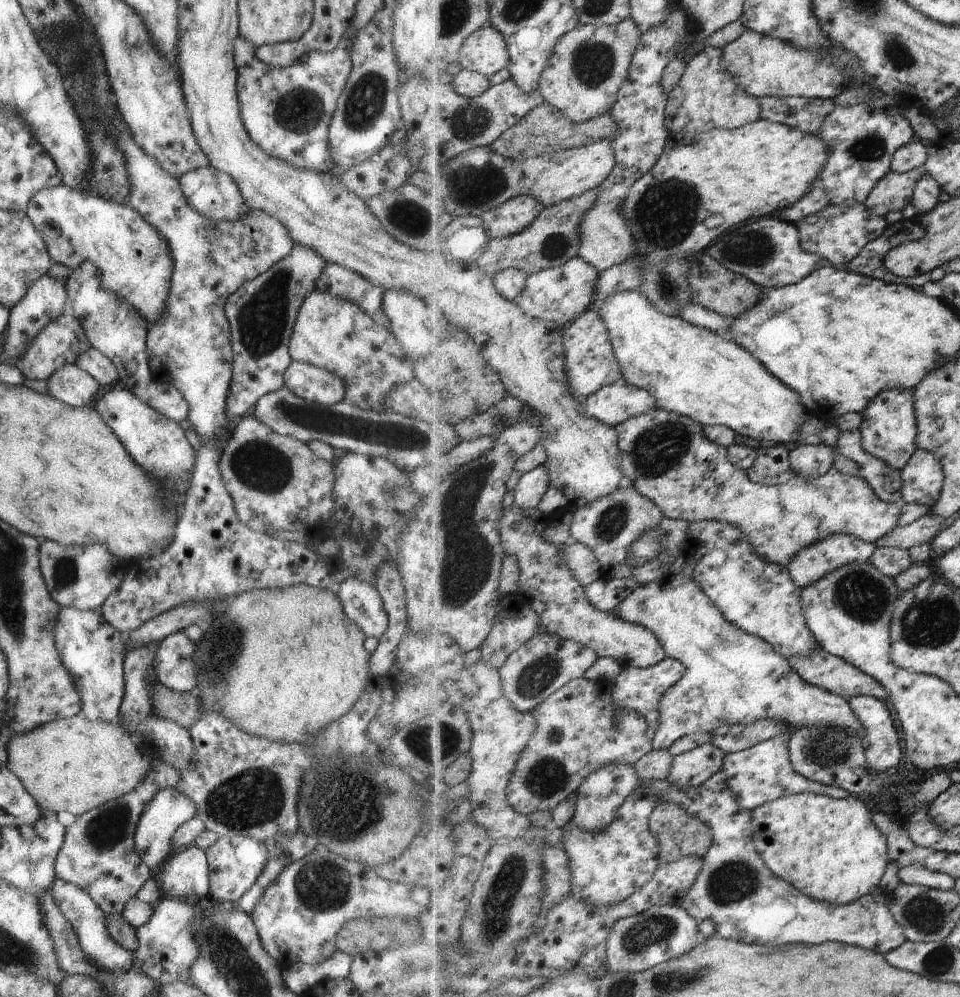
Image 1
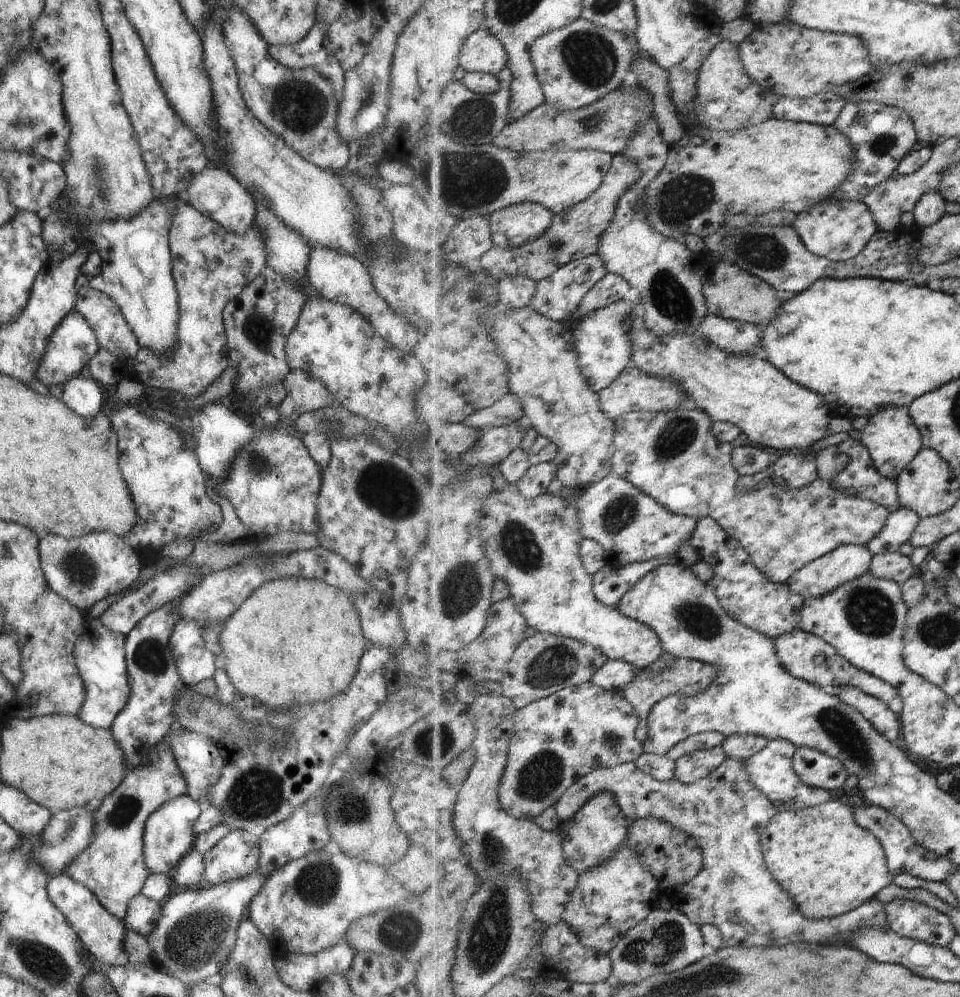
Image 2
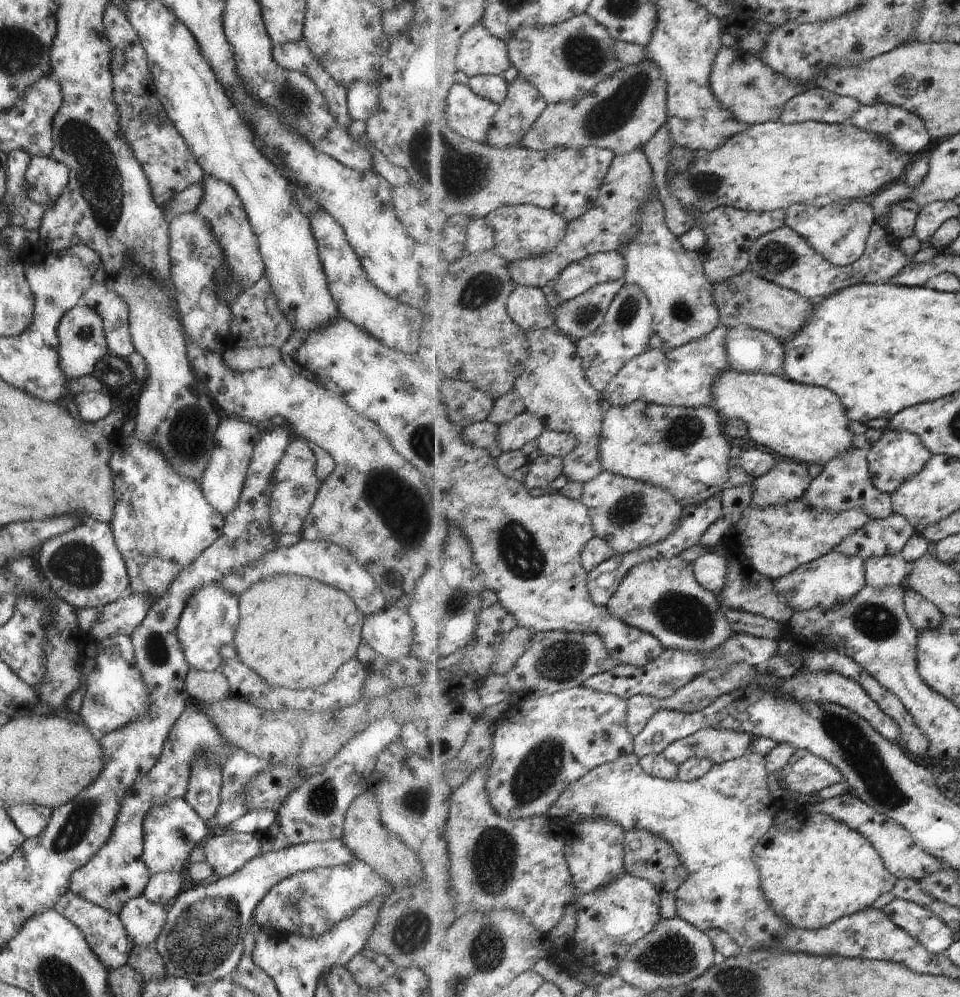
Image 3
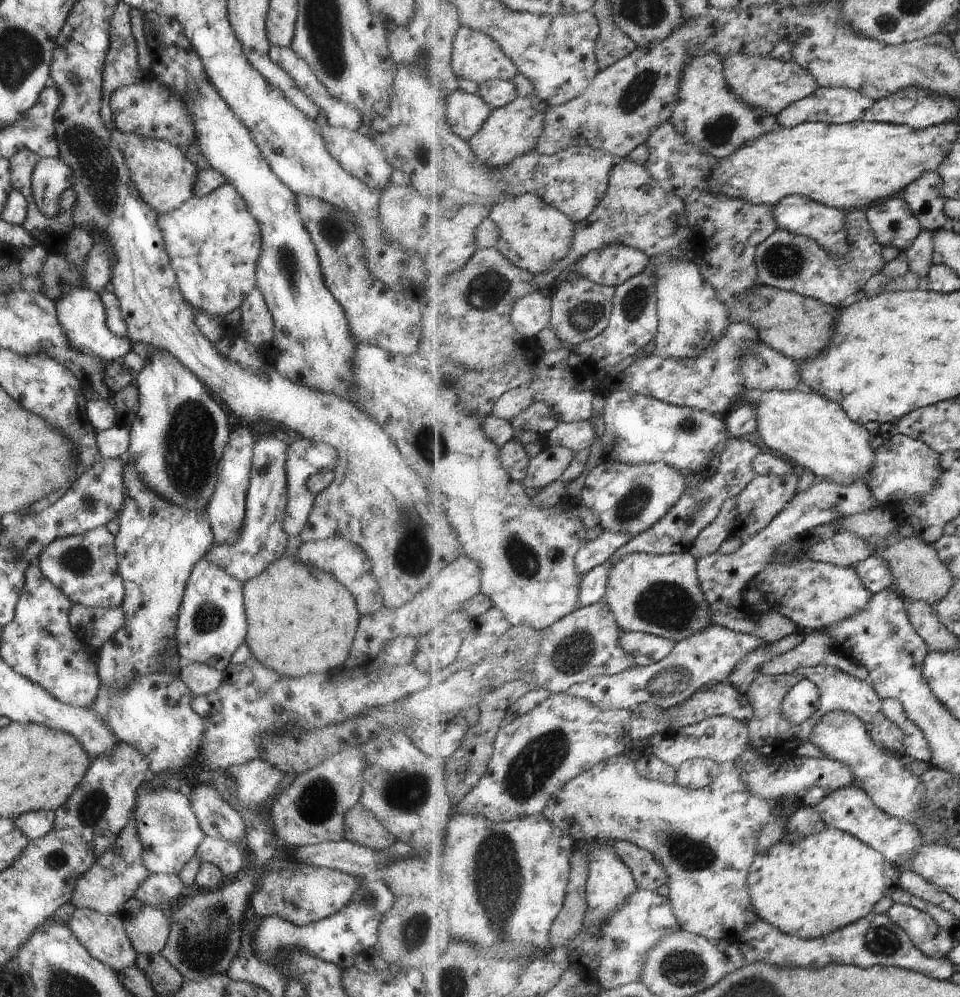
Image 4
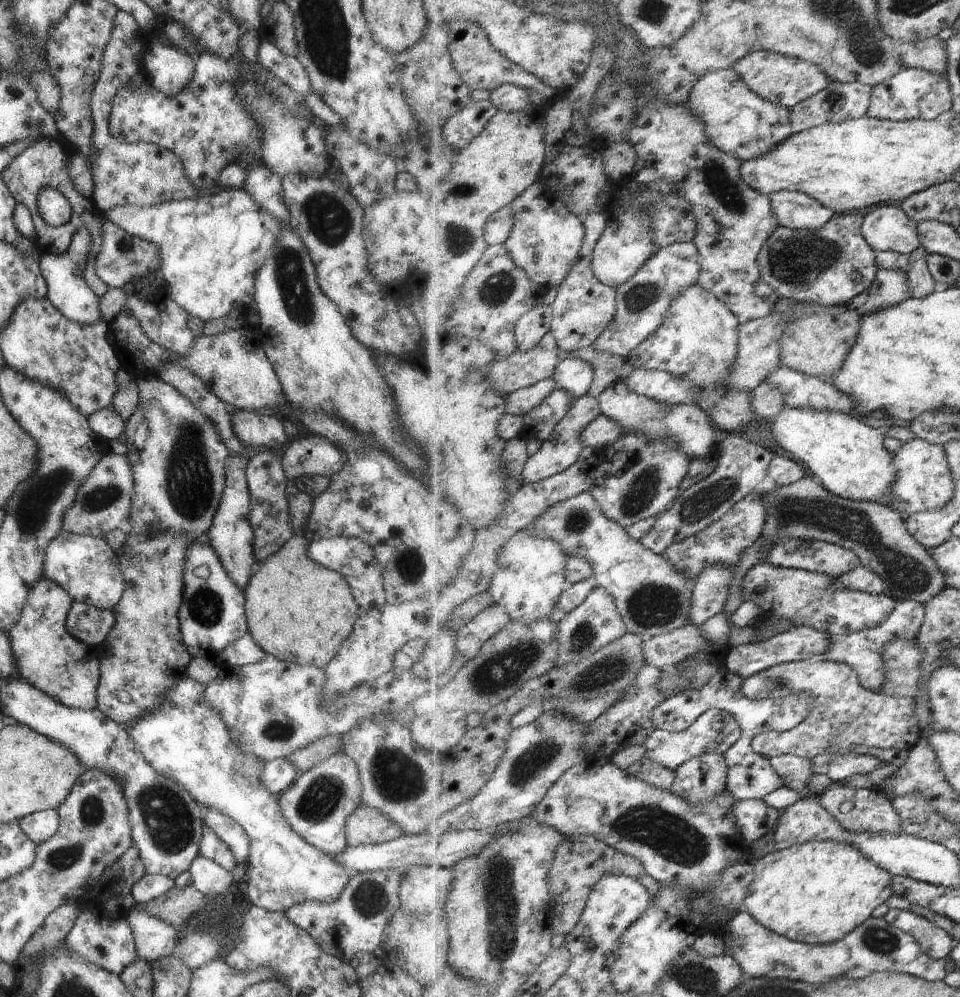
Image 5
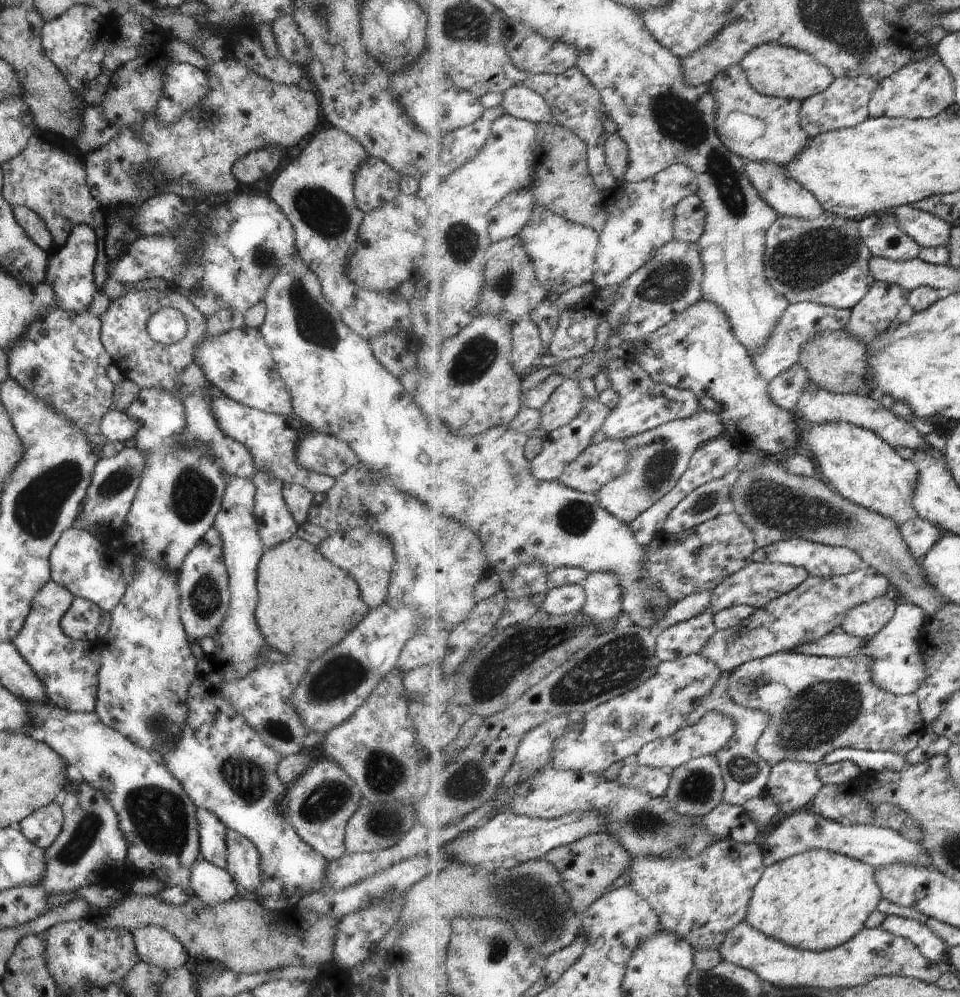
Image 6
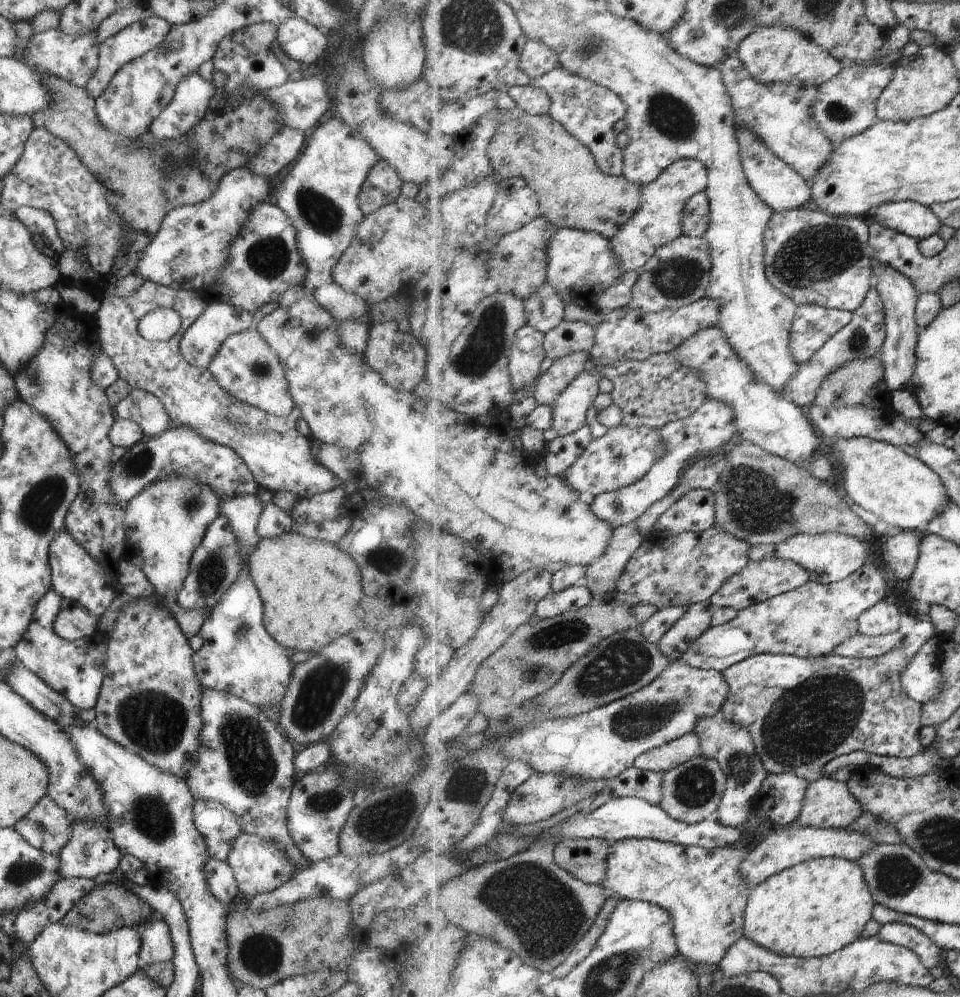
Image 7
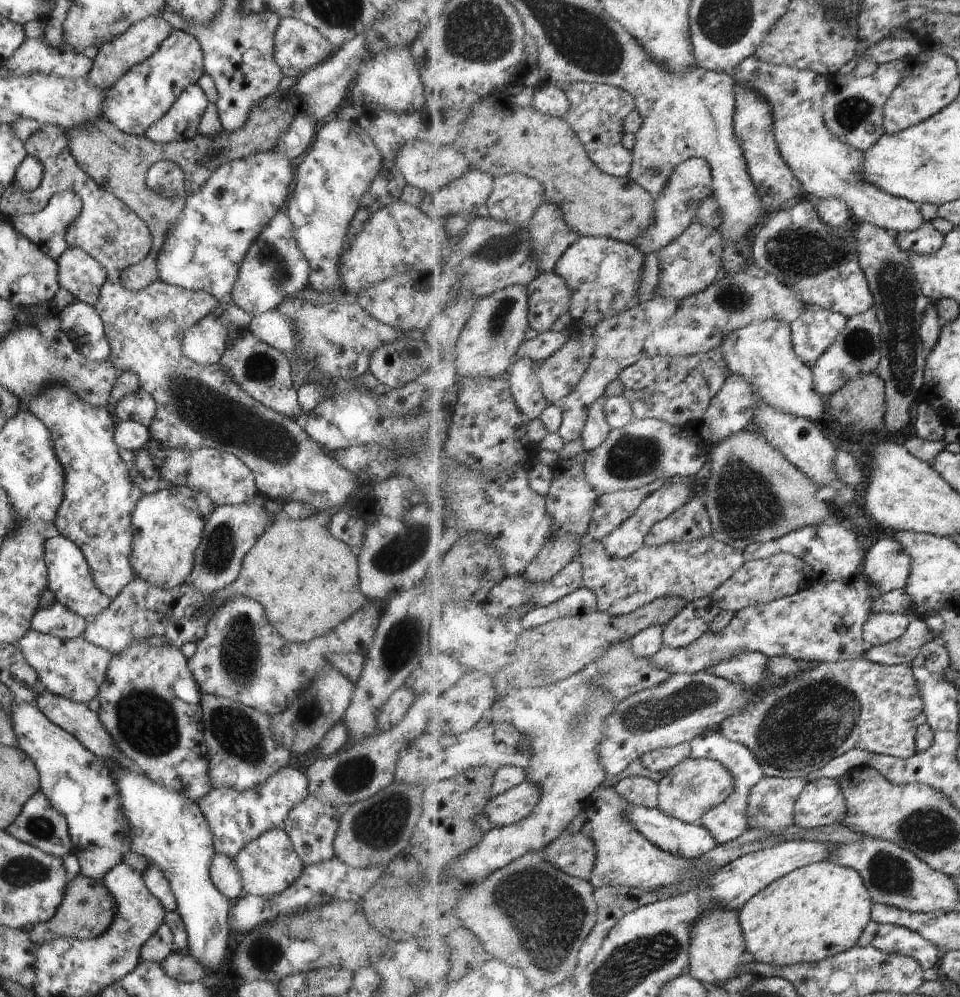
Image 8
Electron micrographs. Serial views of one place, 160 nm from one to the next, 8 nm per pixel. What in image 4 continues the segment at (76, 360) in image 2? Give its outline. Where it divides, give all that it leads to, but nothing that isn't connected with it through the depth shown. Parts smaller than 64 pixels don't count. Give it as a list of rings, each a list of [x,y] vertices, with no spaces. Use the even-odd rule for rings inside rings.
[[[67,287],[61,289],[54,300],[56,319],[65,333],[71,348],[101,360],[120,360],[130,350],[131,343],[126,338],[111,334],[105,324],[106,314],[97,291],[89,287]]]

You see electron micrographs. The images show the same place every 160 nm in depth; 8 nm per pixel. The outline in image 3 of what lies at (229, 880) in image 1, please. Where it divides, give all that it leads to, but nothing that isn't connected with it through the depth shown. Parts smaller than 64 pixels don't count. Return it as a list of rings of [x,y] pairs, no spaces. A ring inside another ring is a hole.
[[[221,832],[210,834],[201,844],[203,860],[212,868],[212,874],[226,877],[258,852],[258,840],[247,833]]]

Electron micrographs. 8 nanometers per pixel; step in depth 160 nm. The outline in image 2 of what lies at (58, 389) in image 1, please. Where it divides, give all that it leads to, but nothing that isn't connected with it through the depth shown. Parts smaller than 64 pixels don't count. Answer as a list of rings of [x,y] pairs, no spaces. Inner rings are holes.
[[[75,374],[63,384],[60,401],[79,416],[92,417],[101,408],[101,390],[93,379]]]

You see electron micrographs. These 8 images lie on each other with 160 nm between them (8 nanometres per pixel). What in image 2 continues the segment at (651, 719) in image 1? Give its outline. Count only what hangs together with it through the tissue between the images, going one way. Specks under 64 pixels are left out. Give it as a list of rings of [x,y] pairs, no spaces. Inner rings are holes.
[[[679,659],[676,663],[661,673],[653,675],[647,669],[642,670],[638,677],[631,681],[623,692],[624,697],[631,702],[637,709],[640,723],[637,727],[637,738],[643,742],[648,735],[647,718],[653,710],[655,704],[661,699],[671,697],[673,695],[684,695],[685,697],[696,697],[704,693],[712,684],[716,682],[720,675],[720,668],[714,664],[709,664],[695,659]]]

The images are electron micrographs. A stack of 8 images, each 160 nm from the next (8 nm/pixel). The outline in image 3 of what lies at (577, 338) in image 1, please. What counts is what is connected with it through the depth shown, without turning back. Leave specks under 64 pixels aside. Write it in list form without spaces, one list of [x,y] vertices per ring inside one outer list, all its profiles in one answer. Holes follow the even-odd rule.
[[[626,282],[625,286],[617,293],[612,306],[609,307],[605,322],[591,336],[577,341],[584,371],[591,384],[603,394],[608,384],[615,378],[615,375],[619,374],[630,360],[637,358],[649,348],[653,333],[654,314],[646,292],[641,288],[641,285]]]

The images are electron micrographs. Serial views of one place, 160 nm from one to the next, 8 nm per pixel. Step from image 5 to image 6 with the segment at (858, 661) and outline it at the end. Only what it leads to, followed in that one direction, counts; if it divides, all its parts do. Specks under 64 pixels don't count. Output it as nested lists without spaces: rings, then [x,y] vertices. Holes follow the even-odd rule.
[[[905,602],[896,607],[896,615],[891,622],[866,643],[872,648],[868,657],[872,658],[872,669],[876,683],[887,692],[896,695],[916,694],[922,682],[925,682],[928,666],[922,659],[921,645],[923,643],[922,630],[929,619],[926,612],[915,603]],[[875,658],[875,664],[873,664]]]

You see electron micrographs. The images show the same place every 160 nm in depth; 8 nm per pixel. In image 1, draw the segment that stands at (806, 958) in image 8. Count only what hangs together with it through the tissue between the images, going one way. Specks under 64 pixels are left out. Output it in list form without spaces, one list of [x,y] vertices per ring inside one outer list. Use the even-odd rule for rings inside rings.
[[[815,793],[789,795],[757,807],[752,815],[756,849],[768,867],[813,900],[832,905],[854,903],[875,891],[888,871],[891,861],[887,837],[874,824],[869,808],[853,795],[844,799]]]

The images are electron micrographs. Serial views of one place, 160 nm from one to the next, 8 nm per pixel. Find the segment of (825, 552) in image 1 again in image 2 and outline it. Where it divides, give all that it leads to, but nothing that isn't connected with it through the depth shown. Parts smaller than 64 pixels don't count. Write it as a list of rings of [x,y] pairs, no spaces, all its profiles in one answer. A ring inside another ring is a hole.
[[[843,545],[809,563],[796,572],[786,584],[793,594],[801,595],[805,600],[818,599],[869,573],[873,557],[874,554],[865,545]]]

